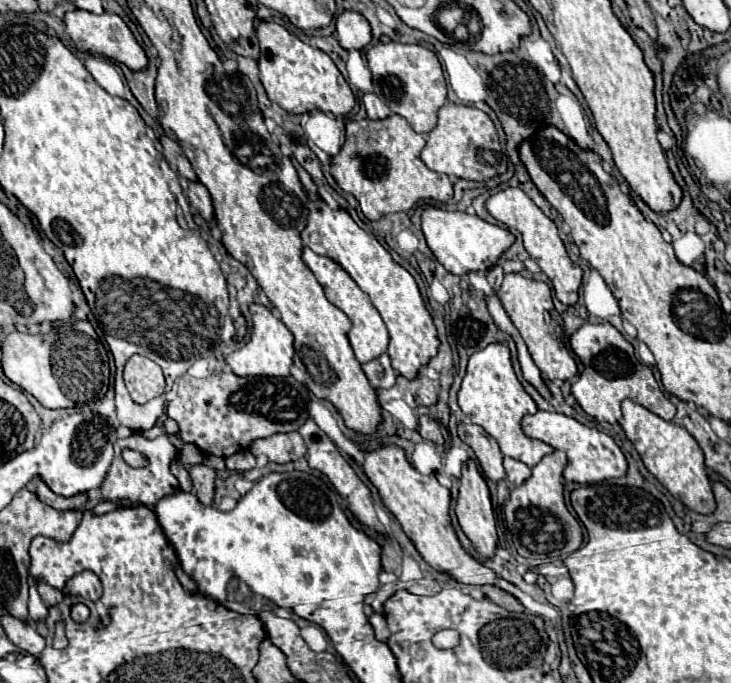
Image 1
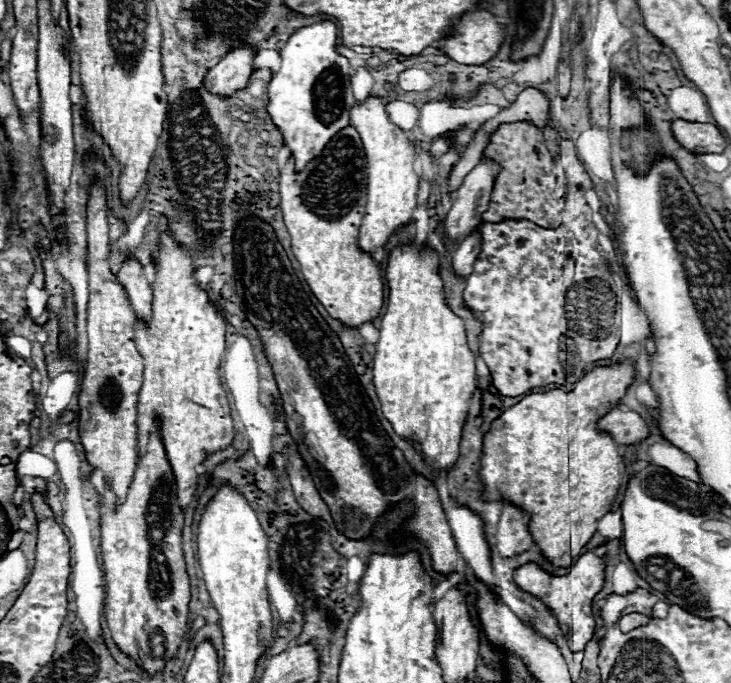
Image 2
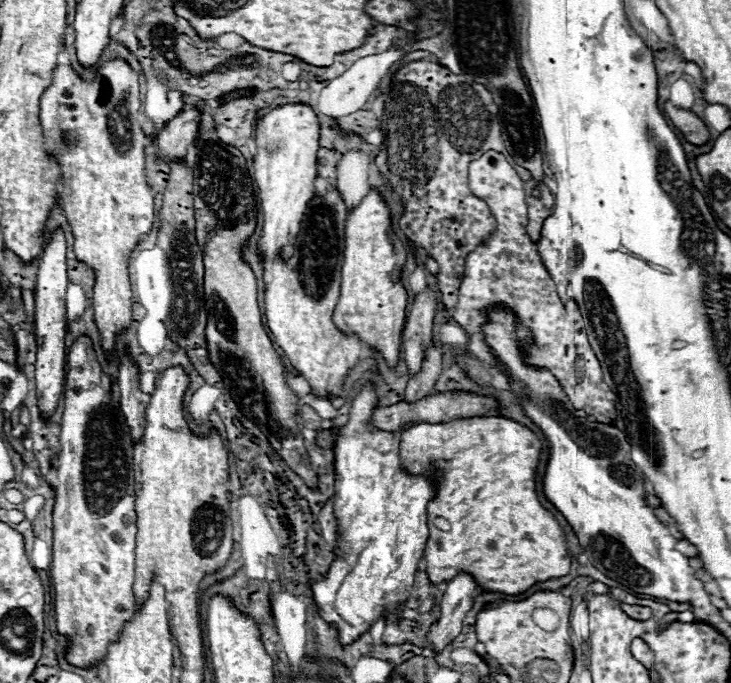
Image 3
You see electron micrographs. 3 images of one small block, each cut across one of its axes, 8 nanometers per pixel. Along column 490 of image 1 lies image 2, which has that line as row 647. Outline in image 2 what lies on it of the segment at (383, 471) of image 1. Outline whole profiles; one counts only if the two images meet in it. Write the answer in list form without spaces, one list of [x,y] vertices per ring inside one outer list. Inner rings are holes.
[[[586,552],[570,566],[570,572],[564,574],[564,576],[554,576],[548,570],[544,570],[542,566],[538,566],[536,562],[528,562],[514,572],[514,580],[524,592],[536,594],[536,598],[540,598],[556,614],[556,618],[560,622],[560,628],[568,634],[570,650],[578,652],[578,650],[584,650],[586,642],[592,640],[594,630],[596,630],[592,600],[604,586],[604,580],[606,580],[604,568],[606,566],[604,566],[600,556],[596,556],[592,552]]]

